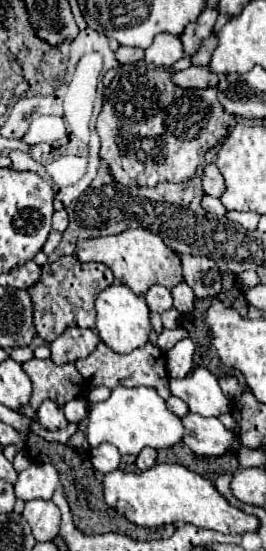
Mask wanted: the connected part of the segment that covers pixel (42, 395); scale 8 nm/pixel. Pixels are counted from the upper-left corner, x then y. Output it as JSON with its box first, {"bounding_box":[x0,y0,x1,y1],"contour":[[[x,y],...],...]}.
{"bounding_box":[21,359,83,409],"contour":[[[31,359],[21,367],[33,383],[33,409],[37,409],[45,399],[53,399],[57,405],[65,405],[67,401],[75,399],[83,389],[83,377],[73,363],[55,365],[51,359]]]}

